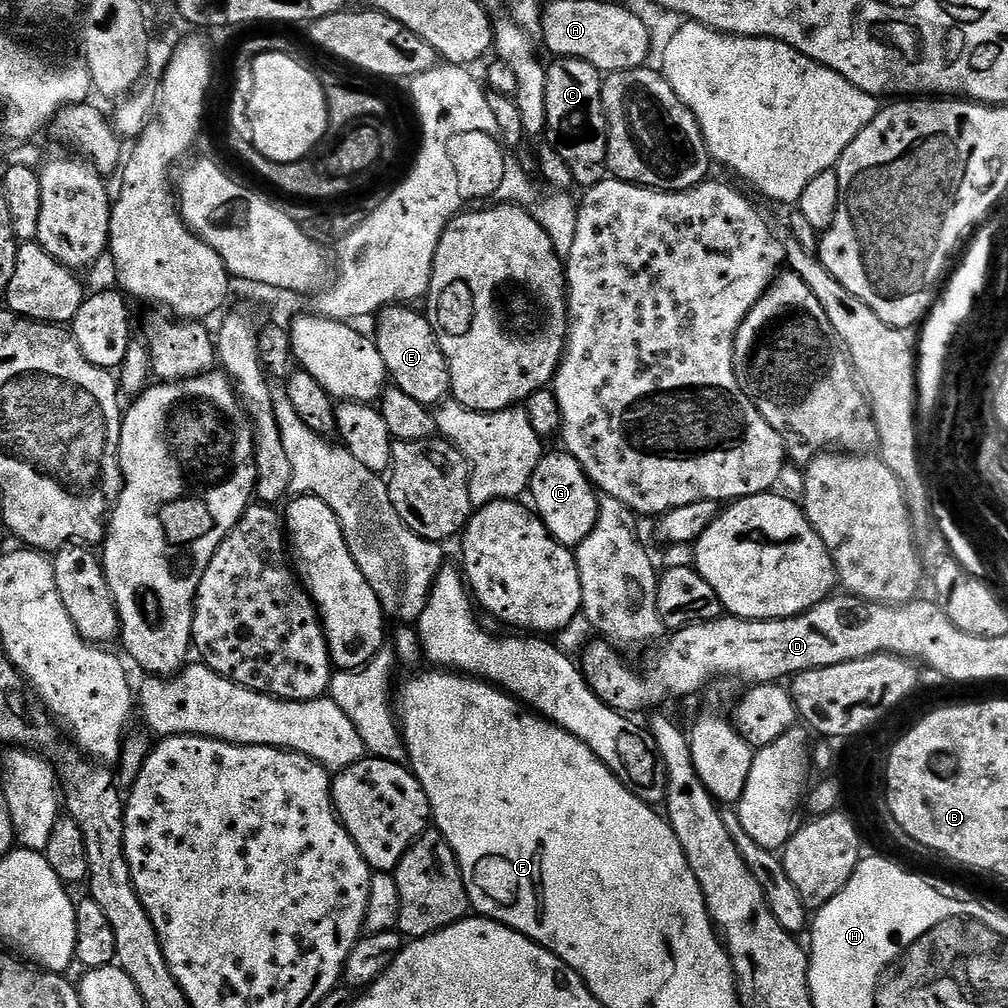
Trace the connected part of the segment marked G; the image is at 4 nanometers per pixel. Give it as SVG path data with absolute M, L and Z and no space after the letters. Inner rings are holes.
M567 450L559 451L549 451L541 456L532 475L530 504L540 521L546 526L548 533L562 547L575 550L586 538L586 534L594 530L594 522L598 522L600 496L592 481L582 470L580 463Z

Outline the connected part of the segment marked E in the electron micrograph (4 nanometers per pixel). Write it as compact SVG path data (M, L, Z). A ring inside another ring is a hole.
M389 306L380 309L375 320L378 354L382 354L382 362L386 362L388 378L394 387L429 406L449 399L452 391L450 370L427 315L423 311L415 312L412 306Z

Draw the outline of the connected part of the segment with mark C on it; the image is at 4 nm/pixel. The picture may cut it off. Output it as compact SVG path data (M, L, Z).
M569 56L547 65L546 133L547 143L570 166L581 189L593 188L608 172L608 123L602 102L602 73L590 62Z

